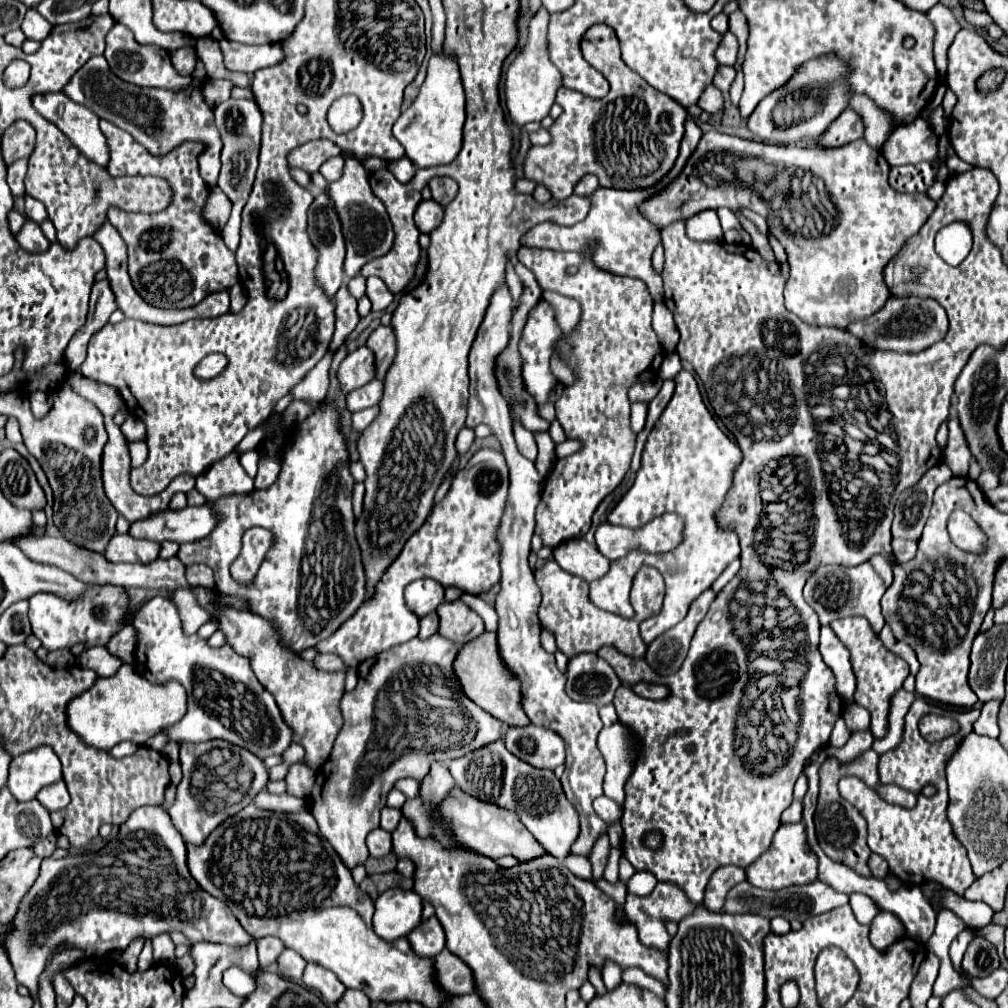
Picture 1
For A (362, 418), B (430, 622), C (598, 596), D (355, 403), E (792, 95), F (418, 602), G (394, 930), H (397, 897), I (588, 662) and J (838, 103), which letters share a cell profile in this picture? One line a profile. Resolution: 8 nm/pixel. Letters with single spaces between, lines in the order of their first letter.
A
B
C
D
E J
F
G H
I

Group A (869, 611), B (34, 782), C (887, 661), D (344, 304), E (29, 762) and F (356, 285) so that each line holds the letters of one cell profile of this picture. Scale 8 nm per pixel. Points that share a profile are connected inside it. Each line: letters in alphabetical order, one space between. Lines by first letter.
A
B E
C
D
F

